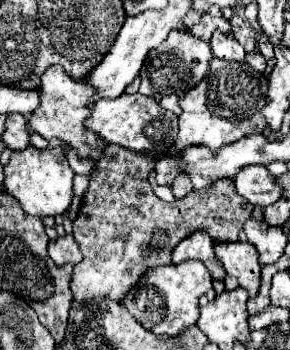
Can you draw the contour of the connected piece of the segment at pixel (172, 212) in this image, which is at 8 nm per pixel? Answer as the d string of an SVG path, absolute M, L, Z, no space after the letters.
M108 144L102 152L100 162L90 174L90 184L88 190L82 198L78 216L74 220L74 240L78 242L82 250L82 262L74 266L74 276L72 276L72 294L74 300L84 302L84 300L98 300L102 302L104 298L110 298L114 302L122 302L122 298L138 284L140 276L154 266L166 266L172 262L172 250L174 246L190 236L196 230L206 230L214 242L236 242L238 234L244 226L244 222L252 216L254 206L248 204L238 192L236 186L232 184L234 178L226 180L216 180L212 182L212 188L202 188L202 190L192 190L188 196L182 200L174 202L162 202L154 196L150 184L148 184L148 174L154 168L154 160L146 154L140 152L130 152L126 148L120 148L118 144Z

